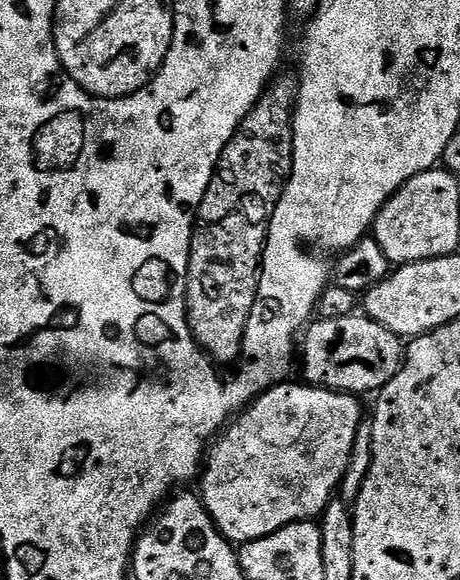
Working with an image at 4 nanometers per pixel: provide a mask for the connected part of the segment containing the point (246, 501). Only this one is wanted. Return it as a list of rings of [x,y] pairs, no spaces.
[[[281,381],[252,400],[211,440],[199,476],[199,494],[216,528],[233,545],[253,543],[291,523],[315,520],[337,494],[360,431],[360,403],[346,391]]]

